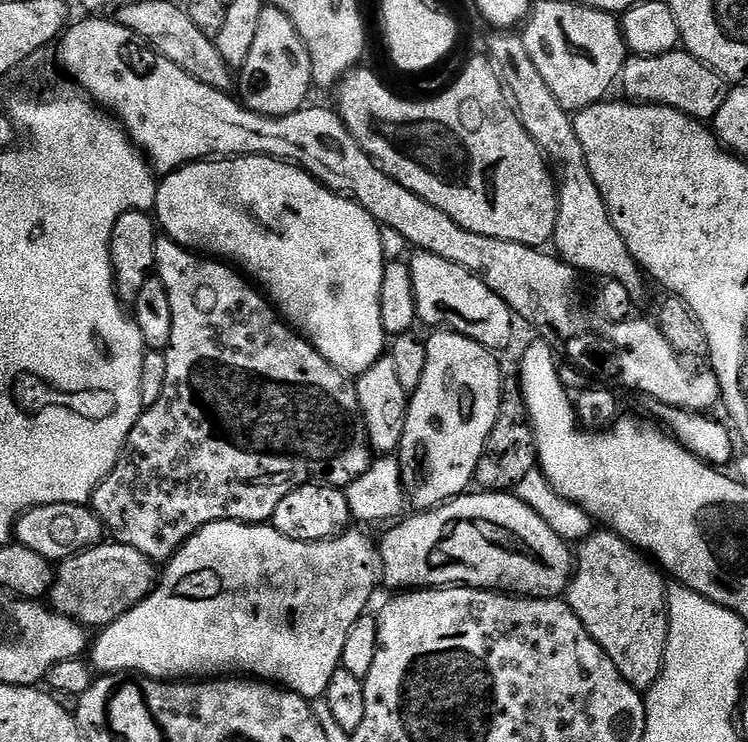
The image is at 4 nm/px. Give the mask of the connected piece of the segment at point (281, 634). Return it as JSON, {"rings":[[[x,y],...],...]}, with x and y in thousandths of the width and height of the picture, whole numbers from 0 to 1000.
{"rings":[[[293,701],[277,706],[259,718],[249,732],[235,743],[234,749],[223,756],[225,772],[210,780],[209,791],[193,809],[184,811],[168,827],[163,827],[151,841],[144,842],[127,858],[120,873],[120,894],[130,907],[148,908],[170,906],[199,911],[203,916],[246,919],[253,914],[299,914],[306,908],[325,908],[348,919],[362,919],[386,933],[396,933],[413,946],[421,946],[433,937],[447,903],[456,899],[457,871],[463,871],[463,854],[468,844],[479,838],[481,830],[493,823],[492,813],[497,809],[497,796],[505,792],[508,772],[508,745],[504,729],[496,728],[487,717],[461,716],[443,728],[394,728],[380,722],[372,713],[352,706],[320,706],[316,701]]]}

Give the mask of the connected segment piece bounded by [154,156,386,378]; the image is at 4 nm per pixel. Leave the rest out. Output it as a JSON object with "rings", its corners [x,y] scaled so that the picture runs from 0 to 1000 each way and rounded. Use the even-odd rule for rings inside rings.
{"rings":[[[360,210],[279,213],[261,221],[249,221],[245,226],[237,226],[235,230],[223,233],[213,244],[209,256],[206,291],[217,309],[218,317],[227,319],[233,326],[238,326],[245,334],[254,334],[263,342],[282,342],[285,346],[298,348],[314,357],[322,368],[336,373],[376,427],[389,437],[413,464],[420,465],[425,477],[430,477],[430,482],[441,487],[453,501],[471,509],[479,508],[489,499],[495,499],[495,493],[504,491],[509,480],[515,478],[516,449],[511,434],[511,375],[513,373],[516,352],[511,342],[509,303],[503,301],[503,295],[483,275],[476,275],[471,270],[452,263],[451,259],[434,253],[412,232],[406,232],[402,226],[394,226],[390,221],[384,221],[381,216],[368,216]]]}

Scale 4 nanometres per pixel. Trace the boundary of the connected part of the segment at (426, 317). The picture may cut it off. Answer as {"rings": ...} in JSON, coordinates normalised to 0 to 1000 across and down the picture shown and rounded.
{"rings":[[[557,338],[555,344],[548,350],[548,360],[556,423],[563,438],[574,437],[574,443],[578,445],[611,447],[654,472],[674,469],[683,461],[687,422],[679,415],[678,407],[666,402],[666,396],[660,396],[655,385],[650,385],[650,380],[596,348],[563,338]]]}

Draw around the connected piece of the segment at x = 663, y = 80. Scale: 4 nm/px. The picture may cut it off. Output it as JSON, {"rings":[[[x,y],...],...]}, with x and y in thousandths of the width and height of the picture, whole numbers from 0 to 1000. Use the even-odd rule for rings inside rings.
{"rings":[[[913,67],[878,75],[841,74],[834,82],[826,113],[828,117],[834,117],[833,128],[841,136],[852,140],[884,140],[937,164],[956,163],[960,148],[965,148],[965,137],[971,137],[976,123],[975,109]]]}

